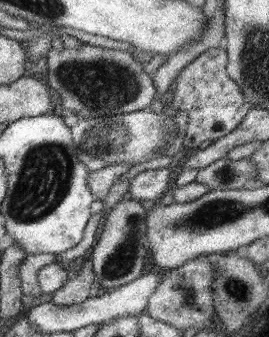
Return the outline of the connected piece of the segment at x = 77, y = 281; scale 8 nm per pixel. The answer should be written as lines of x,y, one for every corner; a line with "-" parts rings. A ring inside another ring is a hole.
84,256
83,264
77,272
77,276
69,279
54,293
51,293
51,303
55,306
67,306
79,303
89,296
89,288
94,283
93,268
91,268
91,256

